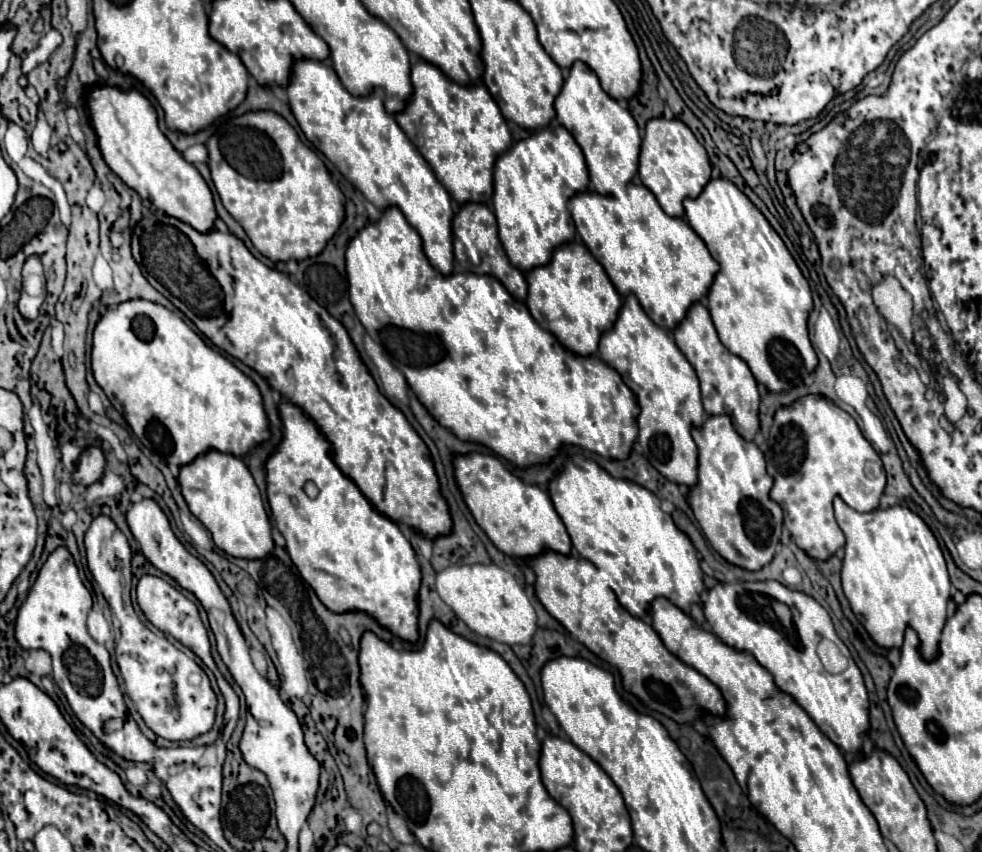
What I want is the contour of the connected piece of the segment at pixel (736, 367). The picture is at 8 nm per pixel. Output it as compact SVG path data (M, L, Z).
M694 304L688 310L686 318L680 322L680 326L672 334L674 334L676 346L680 348L680 352L686 356L686 360L692 364L692 368L698 374L706 414L730 416L736 432L744 440L752 442L756 432L760 430L760 420L758 420L760 396L758 396L756 380L754 380L748 364L724 348L724 344L720 342L720 338L716 334L714 324L712 324L710 312L702 304Z

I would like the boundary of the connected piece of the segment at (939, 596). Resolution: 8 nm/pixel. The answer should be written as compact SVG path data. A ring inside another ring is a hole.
M834 498L834 510L836 510L836 522L846 536L846 546L844 546L846 554L842 562L841 582L854 616L866 628L870 638L880 648L886 650L900 648L904 640L904 630L906 626L910 626L920 638L918 650L922 658L934 660L938 656L940 632L946 622L946 604L950 598L950 578L948 578L946 562L934 534L922 522L922 518L918 518L914 512L902 506L892 506L888 510L878 508L860 514L852 510L848 504L844 504L842 498Z

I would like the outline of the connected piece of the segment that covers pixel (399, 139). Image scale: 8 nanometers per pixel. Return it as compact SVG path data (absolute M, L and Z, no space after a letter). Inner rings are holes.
M298 60L292 68L292 80L286 92L290 108L314 148L320 150L366 200L378 206L378 210L390 206L400 208L408 224L420 234L430 264L448 276L454 268L454 210L450 194L436 180L422 154L398 128L394 116L386 112L384 92L374 90L368 96L352 96L342 86L332 66L318 60Z

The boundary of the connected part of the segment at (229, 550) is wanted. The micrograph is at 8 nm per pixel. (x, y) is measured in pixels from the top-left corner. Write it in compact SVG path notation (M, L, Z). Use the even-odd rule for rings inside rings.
M210 450L208 454L198 456L192 464L182 466L178 482L190 512L210 530L212 540L220 550L234 558L256 560L274 548L272 526L260 490L240 458Z

